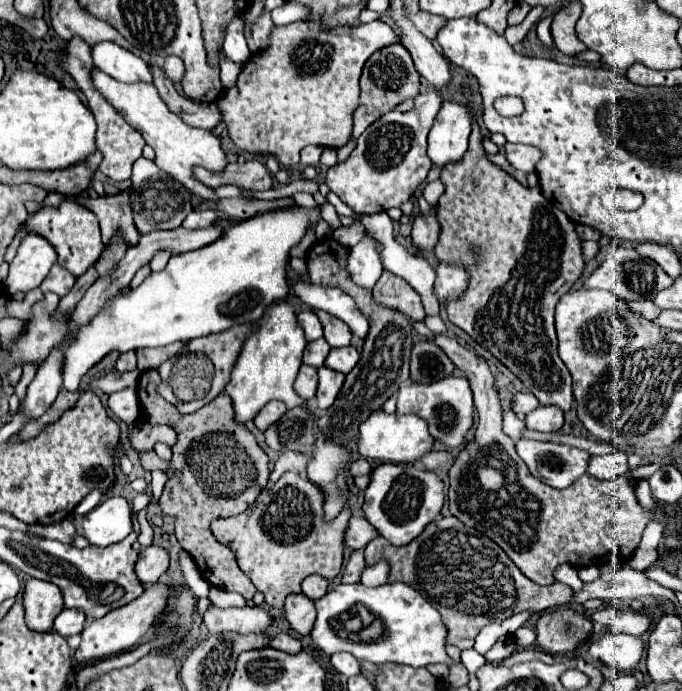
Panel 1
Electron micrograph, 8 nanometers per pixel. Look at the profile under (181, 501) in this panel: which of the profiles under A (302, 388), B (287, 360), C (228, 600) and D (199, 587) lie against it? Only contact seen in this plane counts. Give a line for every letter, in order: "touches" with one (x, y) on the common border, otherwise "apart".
A: apart
B: touches (233, 408)
C: touches (229, 590)
D: touches (196, 566)

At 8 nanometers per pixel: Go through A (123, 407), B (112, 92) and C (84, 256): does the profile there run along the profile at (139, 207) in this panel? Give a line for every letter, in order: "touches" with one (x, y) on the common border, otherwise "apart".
A: apart
B: touches (172, 177)
C: apart

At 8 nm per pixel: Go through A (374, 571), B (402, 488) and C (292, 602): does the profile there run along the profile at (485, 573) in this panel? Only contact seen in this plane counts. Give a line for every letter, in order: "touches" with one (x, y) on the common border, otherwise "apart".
A: touches (388, 563)
B: touches (409, 541)
C: apart

